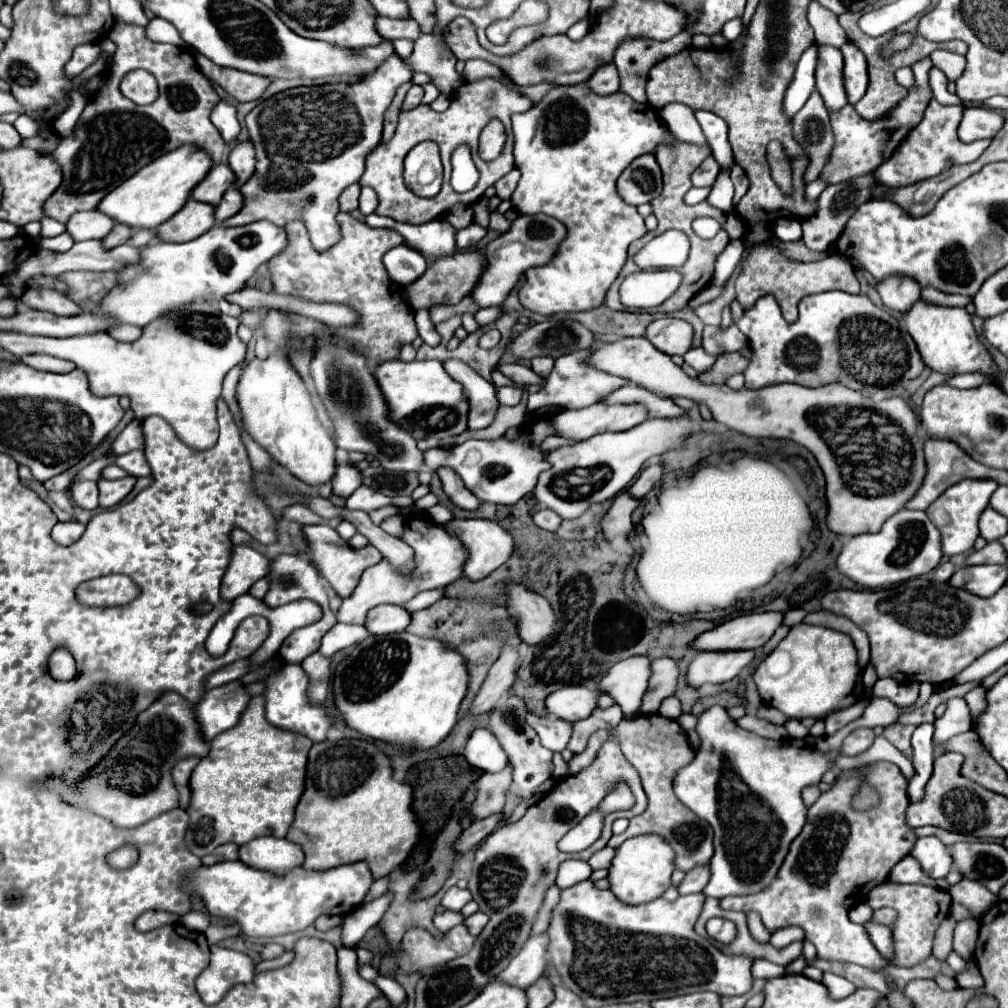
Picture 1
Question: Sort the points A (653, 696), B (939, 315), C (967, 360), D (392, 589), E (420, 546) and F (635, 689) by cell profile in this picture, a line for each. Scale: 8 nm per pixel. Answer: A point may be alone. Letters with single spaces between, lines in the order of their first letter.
A
B C
D E
F

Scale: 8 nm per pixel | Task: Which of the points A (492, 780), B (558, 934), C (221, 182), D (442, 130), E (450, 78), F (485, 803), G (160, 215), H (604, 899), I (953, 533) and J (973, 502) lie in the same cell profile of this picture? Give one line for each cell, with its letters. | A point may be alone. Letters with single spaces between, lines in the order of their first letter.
A F
B H
C
D
E
G
I J

